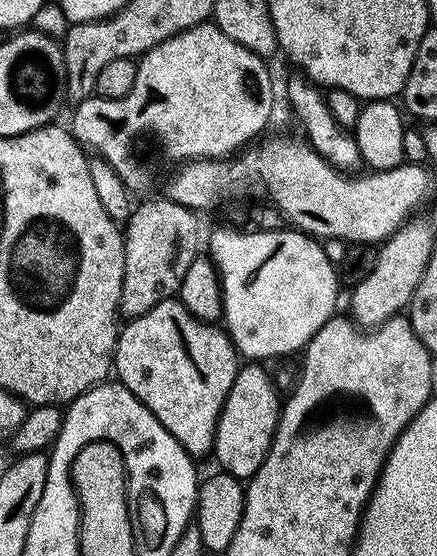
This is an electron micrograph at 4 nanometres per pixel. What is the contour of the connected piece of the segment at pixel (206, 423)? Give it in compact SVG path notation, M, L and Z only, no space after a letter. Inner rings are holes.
M179 298L163 300L144 316L128 319L115 342L113 372L119 375L116 376L118 383L125 385L158 418L161 426L181 442L183 449L193 458L199 458L215 447L219 415L241 367L241 359L235 353L236 341L222 327L202 324L182 303L186 304Z

